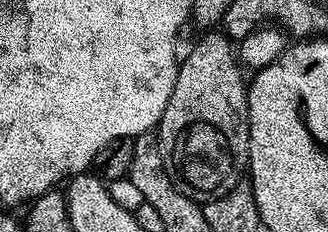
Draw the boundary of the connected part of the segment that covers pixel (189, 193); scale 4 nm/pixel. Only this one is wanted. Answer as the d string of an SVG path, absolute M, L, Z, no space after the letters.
M220 31L205 33L208 34L185 57L183 54L176 70L174 91L170 91L170 103L166 103L166 111L162 111L162 119L158 126L160 150L168 181L180 188L179 196L187 197L192 203L213 201L226 195L226 191L230 191L230 187L237 185L245 176L248 167L246 77L240 74L242 66L233 42Z

